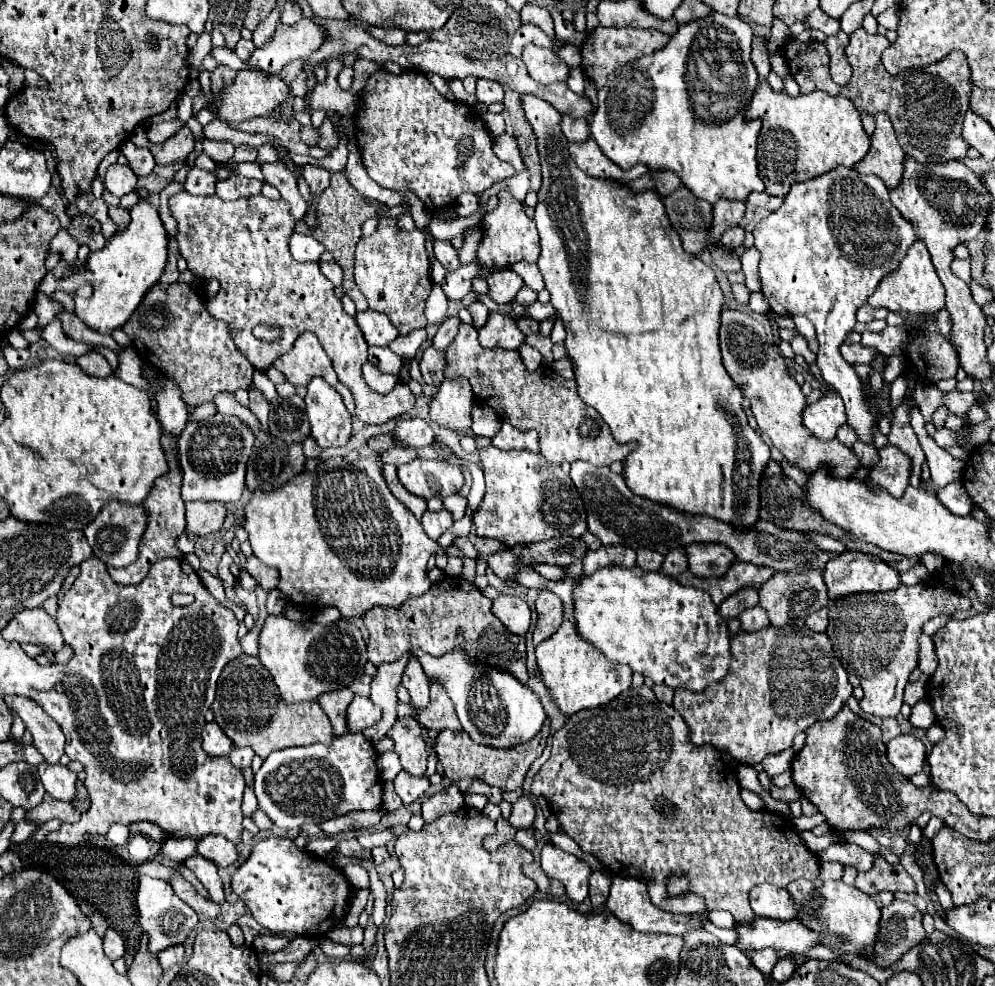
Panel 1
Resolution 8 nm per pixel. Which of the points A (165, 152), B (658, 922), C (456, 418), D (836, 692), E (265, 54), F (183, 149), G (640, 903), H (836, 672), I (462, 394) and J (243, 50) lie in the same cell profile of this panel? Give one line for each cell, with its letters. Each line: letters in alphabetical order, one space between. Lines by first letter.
A F
B G
C I
D H
E
J

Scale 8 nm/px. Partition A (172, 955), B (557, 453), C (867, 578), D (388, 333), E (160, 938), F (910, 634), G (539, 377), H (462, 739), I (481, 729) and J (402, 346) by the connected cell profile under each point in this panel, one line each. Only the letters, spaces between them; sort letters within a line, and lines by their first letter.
A
B G
C
D
E
F
H
I
J

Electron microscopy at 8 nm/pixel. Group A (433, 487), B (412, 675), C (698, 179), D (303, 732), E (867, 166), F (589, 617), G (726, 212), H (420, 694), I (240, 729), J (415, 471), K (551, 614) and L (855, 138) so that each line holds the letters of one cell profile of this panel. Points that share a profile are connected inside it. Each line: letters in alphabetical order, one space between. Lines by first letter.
A J
B H
C
D I
E
F
G
K
L

